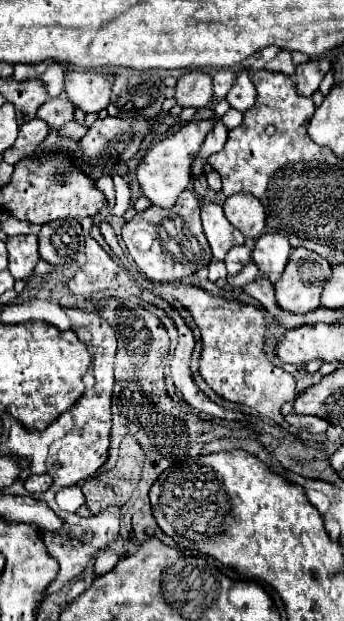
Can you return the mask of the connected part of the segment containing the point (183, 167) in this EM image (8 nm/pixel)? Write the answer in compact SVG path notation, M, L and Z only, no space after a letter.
M191 120L187 122L177 134L167 136L165 140L157 140L143 160L137 166L137 180L141 186L141 192L161 208L171 208L177 200L177 196L189 186L191 182L191 162L195 160L205 136L213 130L213 120Z

